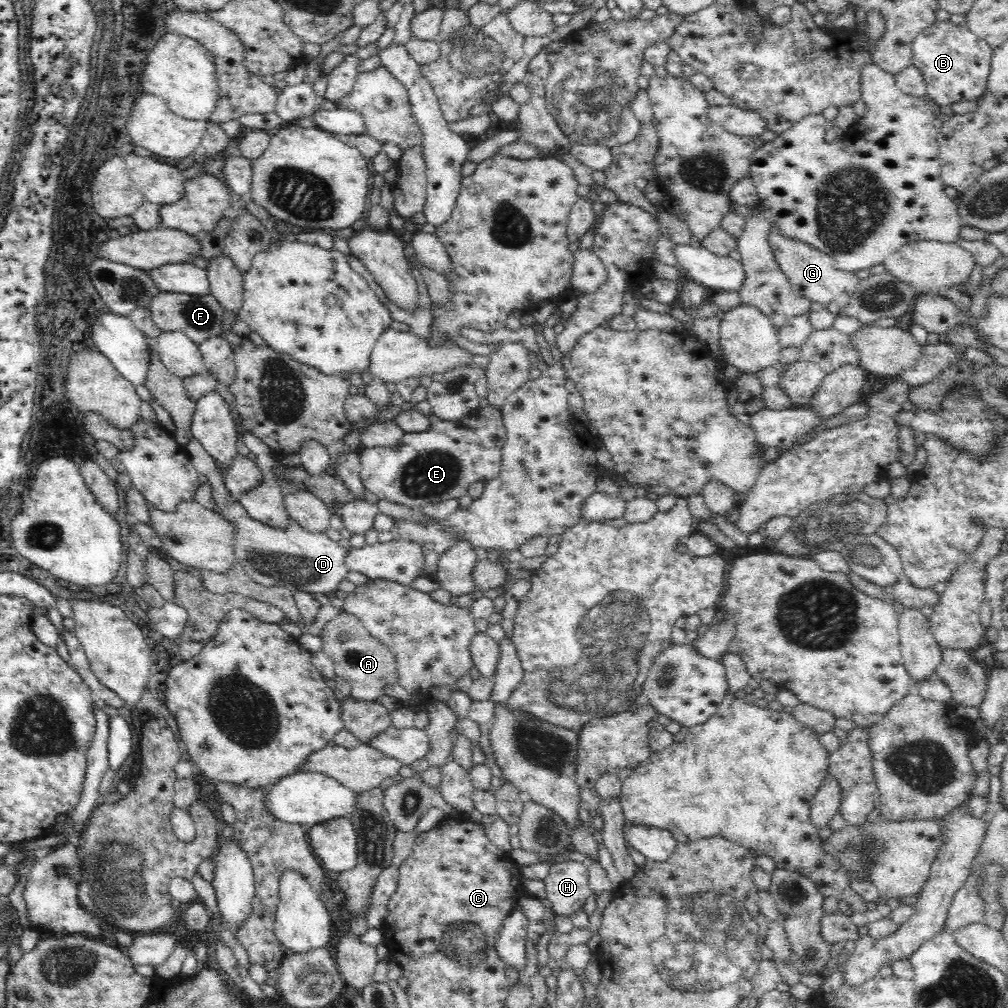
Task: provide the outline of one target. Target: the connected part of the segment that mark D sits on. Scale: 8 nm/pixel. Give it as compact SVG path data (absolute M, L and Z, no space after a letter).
M193 439L184 446L193 466L199 475L208 477L212 485L212 496L220 515L236 525L234 542L235 556L246 574L258 584L264 586L282 586L291 591L304 591L322 594L334 594L338 584L348 578L350 568L346 566L346 558L351 548L344 548L340 542L334 542L324 532L304 530L295 520L290 520L286 528L272 528L247 515L246 509L226 489L223 474L218 471L212 456L204 447Z

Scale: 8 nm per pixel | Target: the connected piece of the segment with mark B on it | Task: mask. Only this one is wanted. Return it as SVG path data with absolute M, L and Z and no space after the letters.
M936 21L925 28L912 42L913 62L924 77L927 96L938 106L951 106L954 102L981 97L987 87L993 49L978 38L966 23Z

